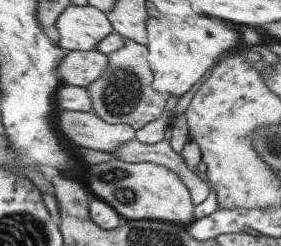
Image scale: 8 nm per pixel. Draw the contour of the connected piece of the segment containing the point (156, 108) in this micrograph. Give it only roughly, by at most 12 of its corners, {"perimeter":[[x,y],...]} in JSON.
{"perimeter":[[124,39],[85,86],[91,112],[134,130],[159,117],[143,44]]}

